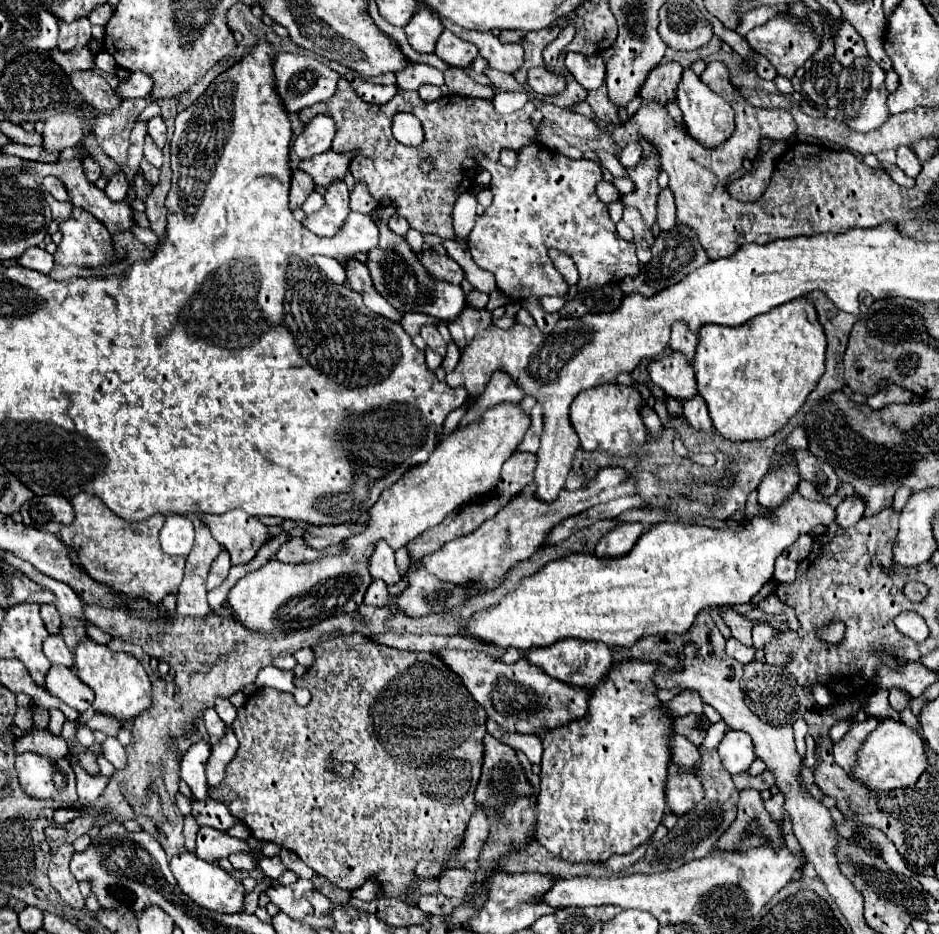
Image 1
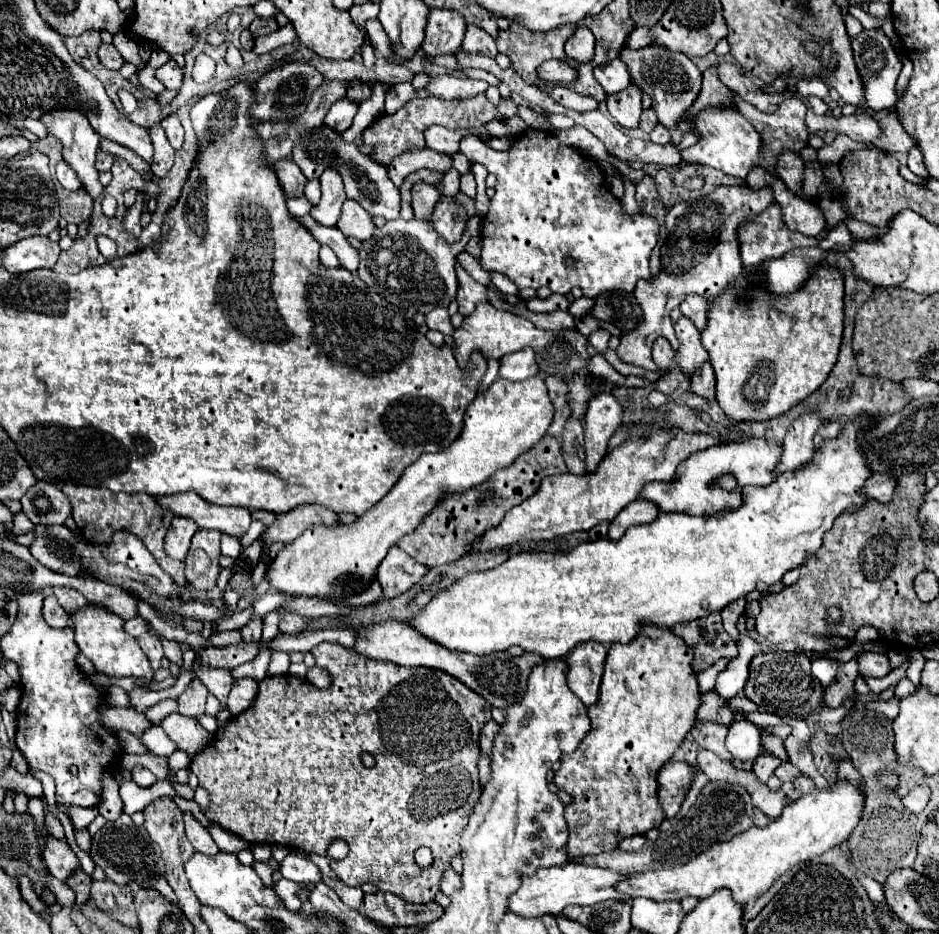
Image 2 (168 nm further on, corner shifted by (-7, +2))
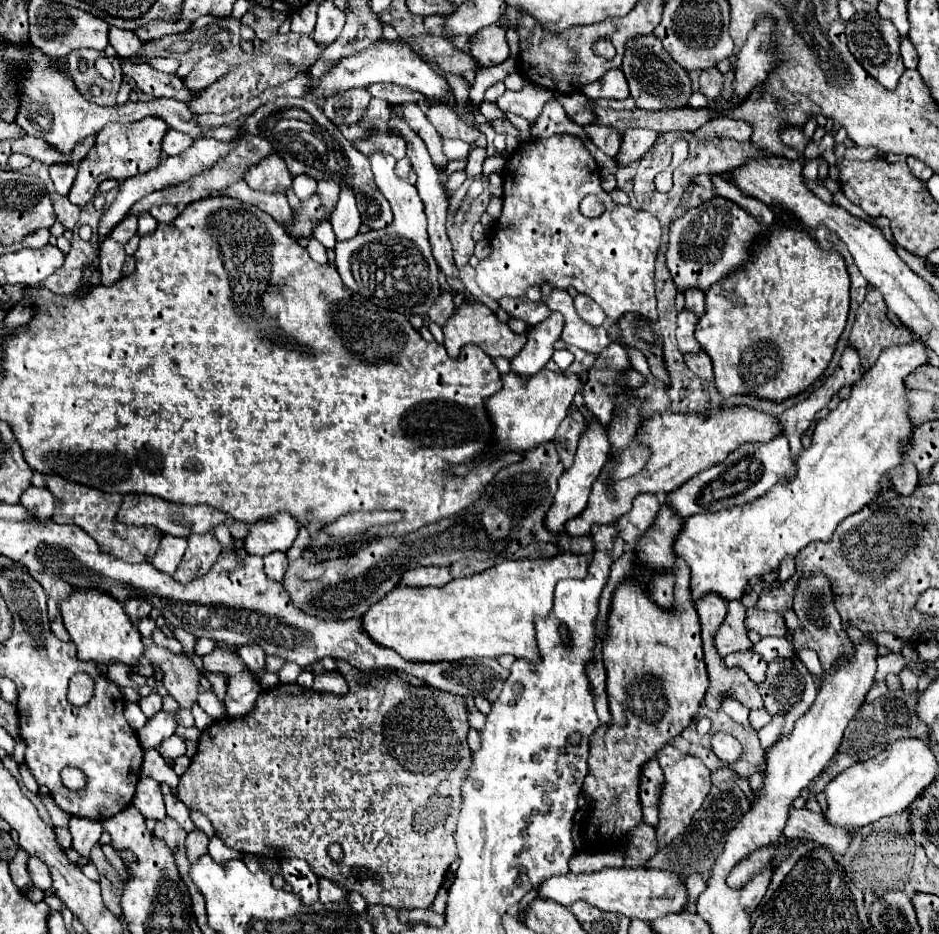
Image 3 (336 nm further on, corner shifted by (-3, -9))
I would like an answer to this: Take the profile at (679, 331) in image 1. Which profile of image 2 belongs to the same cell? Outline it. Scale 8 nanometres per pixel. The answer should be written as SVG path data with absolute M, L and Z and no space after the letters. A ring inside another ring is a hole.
M690 294L682 304L680 304L680 310L684 316L688 316L690 320L694 320L694 326L698 326L700 330L704 328L706 324L706 312L708 312L708 306L710 302L696 296L696 294Z

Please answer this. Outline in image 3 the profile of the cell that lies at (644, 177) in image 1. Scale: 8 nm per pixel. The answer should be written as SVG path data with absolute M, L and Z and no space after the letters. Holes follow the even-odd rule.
M654 35L640 37L632 43L628 55L622 63L624 75L630 85L630 95L634 97L636 105L642 109L680 109L688 105L688 99L692 95L692 83L678 63L672 61L672 57L662 49L658 39Z

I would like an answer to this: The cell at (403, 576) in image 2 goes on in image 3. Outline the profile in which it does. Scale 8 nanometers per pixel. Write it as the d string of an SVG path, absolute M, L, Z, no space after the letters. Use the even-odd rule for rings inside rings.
M422 567L422 569L408 569L398 585L406 587L442 587L450 581L448 567Z

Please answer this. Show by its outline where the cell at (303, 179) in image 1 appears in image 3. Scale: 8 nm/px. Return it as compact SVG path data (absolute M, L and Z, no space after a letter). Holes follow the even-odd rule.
M276 153L254 165L246 173L244 181L250 185L250 189L264 193L286 193L292 187L292 175L286 169L284 159Z

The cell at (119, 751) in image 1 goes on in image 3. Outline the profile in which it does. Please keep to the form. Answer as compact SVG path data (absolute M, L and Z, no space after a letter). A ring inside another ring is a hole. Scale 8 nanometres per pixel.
M140 777L138 793L134 795L132 805L138 807L138 811L146 819L164 819L166 817L160 785L158 785L158 781L154 781L150 777Z

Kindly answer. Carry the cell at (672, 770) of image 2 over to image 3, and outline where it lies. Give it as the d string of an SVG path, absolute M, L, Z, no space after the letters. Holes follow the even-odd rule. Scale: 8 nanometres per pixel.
M652 759L642 769L642 779L640 779L640 801L642 801L644 823L652 827L658 825L658 805L662 797L662 785L664 785L664 773L658 761Z

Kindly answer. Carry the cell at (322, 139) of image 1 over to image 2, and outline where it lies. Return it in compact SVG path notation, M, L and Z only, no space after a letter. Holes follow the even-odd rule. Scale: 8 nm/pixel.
M344 96L332 104L332 108L328 110L328 114L324 118L324 124L334 130L348 130L352 126L356 112L358 112L358 102Z

